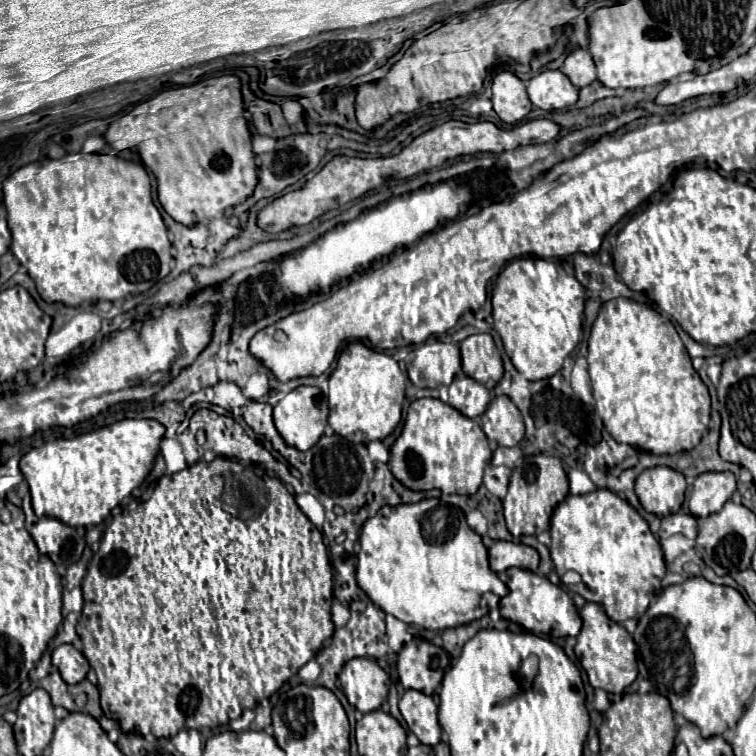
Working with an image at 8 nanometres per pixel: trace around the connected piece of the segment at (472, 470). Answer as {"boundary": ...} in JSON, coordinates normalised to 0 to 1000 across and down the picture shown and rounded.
{"boundary":[[[557,526],[544,532],[530,577],[522,582],[515,603],[520,630],[546,651],[583,648],[586,653],[626,656],[639,635],[642,616],[649,611],[644,577],[634,566],[634,556],[623,556],[602,545],[578,526]]]}

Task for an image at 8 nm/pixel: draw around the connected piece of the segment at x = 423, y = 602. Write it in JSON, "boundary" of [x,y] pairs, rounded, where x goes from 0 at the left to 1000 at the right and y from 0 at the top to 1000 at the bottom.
{"boundary":[[[565,659],[552,667],[507,669],[496,685],[488,685],[480,693],[472,741],[472,772],[491,796],[536,825],[562,833],[591,833],[620,825],[646,811],[646,804],[636,802],[636,788],[642,783],[652,783],[660,791],[673,783],[657,759],[649,757],[644,725],[639,722],[636,709],[618,696],[615,680],[578,659]]]}

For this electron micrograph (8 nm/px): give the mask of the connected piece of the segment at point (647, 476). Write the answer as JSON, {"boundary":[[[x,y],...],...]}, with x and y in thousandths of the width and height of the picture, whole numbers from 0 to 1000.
{"boundary":[[[880,616],[851,622],[840,635],[840,653],[845,656],[848,669],[872,685],[898,677],[906,646],[906,630]]]}

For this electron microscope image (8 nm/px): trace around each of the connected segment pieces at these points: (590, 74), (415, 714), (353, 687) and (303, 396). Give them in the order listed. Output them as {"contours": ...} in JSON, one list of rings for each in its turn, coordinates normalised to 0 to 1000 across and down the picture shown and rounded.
{"contours":[[[[761,66],[758,71],[750,74],[742,95],[753,101],[755,111],[763,116],[774,116],[782,108],[790,106],[787,101],[787,85],[782,79],[782,71],[776,66]]],[[[538,913],[528,926],[528,939],[541,966],[554,976],[557,984],[575,987],[583,979],[583,960],[578,955],[578,931],[570,921],[552,913]]],[[[470,870],[455,880],[448,902],[462,930],[475,942],[501,939],[515,918],[515,894],[493,870]]],[[[396,511],[396,513],[385,516],[361,540],[361,556],[364,556],[366,571],[372,574],[372,579],[377,582],[380,590],[388,590],[398,598],[409,595],[411,590],[417,590],[422,585],[422,579],[427,577],[427,569],[433,563],[433,550],[435,550],[433,524],[425,519],[425,513],[414,513],[414,511]]]]}

